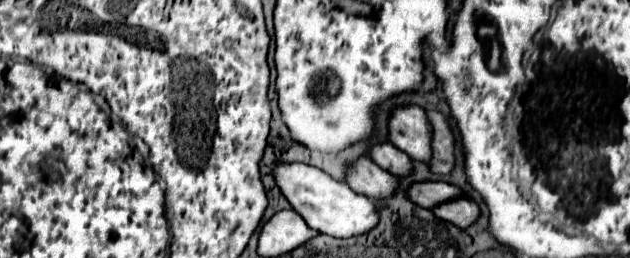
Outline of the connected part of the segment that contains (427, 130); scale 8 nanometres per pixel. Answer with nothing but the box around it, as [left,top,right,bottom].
[390,105,432,163]

